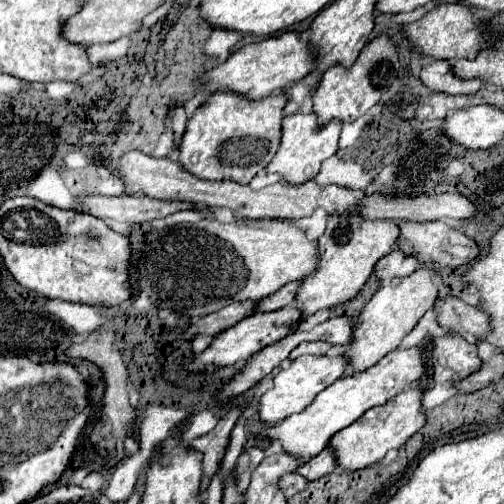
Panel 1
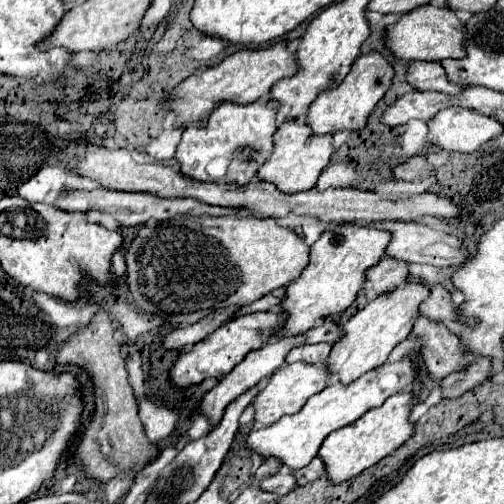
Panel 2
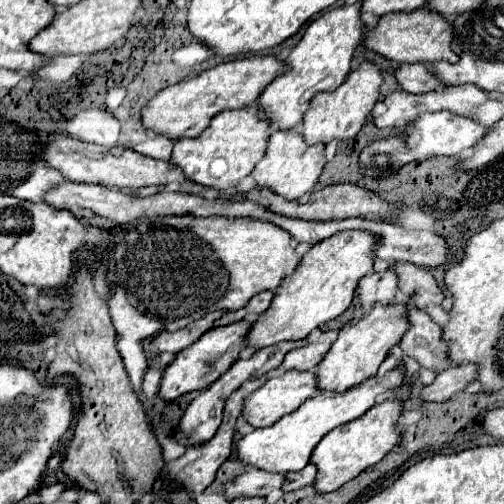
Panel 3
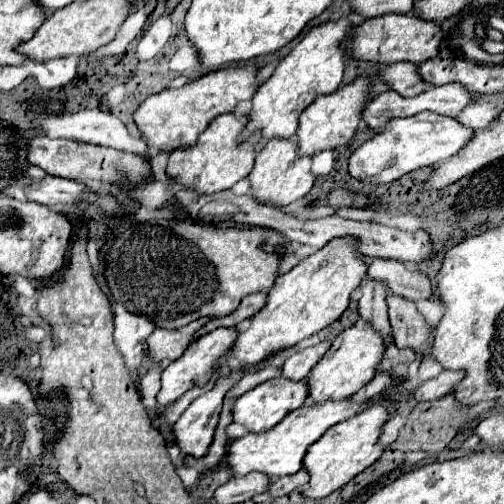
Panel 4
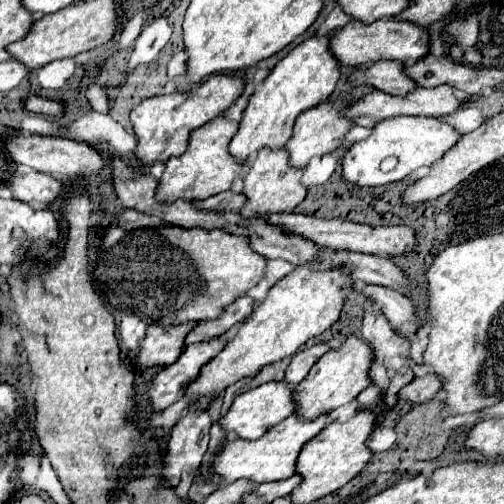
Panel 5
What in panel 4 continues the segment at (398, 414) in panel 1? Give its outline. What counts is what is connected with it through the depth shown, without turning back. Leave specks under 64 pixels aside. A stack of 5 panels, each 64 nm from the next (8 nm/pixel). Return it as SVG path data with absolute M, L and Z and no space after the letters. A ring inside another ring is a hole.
M372 404L358 416L332 426L320 440L316 440L304 456L304 468L310 472L310 482L302 488L304 496L324 498L334 490L338 490L340 486L344 486L346 482L350 482L356 474L372 466L384 452L384 444L380 444L380 436L388 420L390 420L388 408L380 404L378 406Z

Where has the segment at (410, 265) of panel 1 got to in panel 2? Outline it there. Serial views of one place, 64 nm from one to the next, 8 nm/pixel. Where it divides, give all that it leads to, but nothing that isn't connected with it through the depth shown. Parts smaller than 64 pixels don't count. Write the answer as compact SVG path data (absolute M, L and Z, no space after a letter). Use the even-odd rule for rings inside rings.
M384 256L376 266L368 270L366 280L372 286L372 296L378 296L386 290L392 290L396 286L402 286L410 276L410 264L404 264L402 260L392 260L390 256Z

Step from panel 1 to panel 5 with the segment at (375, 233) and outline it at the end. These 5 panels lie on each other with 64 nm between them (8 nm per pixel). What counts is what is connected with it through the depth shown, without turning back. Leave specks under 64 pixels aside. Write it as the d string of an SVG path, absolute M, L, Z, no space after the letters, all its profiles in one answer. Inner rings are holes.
M318 260L296 266L288 276L270 288L266 300L254 308L244 324L238 326L236 334L228 340L224 350L212 358L202 368L198 380L188 386L186 394L190 394L192 400L214 400L236 380L254 376L264 364L292 356L306 340L322 334L340 318L342 306L348 298L348 284L354 284L354 280L350 272L342 270L342 266L314 270L316 262Z

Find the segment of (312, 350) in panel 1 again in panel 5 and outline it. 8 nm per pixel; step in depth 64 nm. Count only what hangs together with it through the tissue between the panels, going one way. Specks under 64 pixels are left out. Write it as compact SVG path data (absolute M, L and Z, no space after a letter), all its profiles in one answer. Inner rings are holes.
M324 342L324 344L314 344L314 346L310 346L310 348L302 350L302 352L296 352L296 354L292 356L292 362L290 362L288 368L286 368L284 380L286 380L288 384L292 384L292 386L300 384L300 382L308 376L310 368L316 364L316 360L318 360L322 354L326 354L328 350L330 350L330 344Z

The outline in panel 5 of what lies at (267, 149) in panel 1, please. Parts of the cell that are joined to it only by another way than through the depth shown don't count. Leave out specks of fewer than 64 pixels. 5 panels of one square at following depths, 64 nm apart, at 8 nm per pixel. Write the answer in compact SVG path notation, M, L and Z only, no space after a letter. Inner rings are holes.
M218 116L204 124L202 128L194 130L190 136L188 150L182 156L172 156L172 160L166 162L166 170L160 178L158 184L158 198L162 202L172 202L176 198L182 200L204 200L208 196L214 196L218 192L230 190L232 182L242 176L246 164L238 162L234 156L228 152L228 144L232 136L236 134L238 122L228 120L224 116Z

